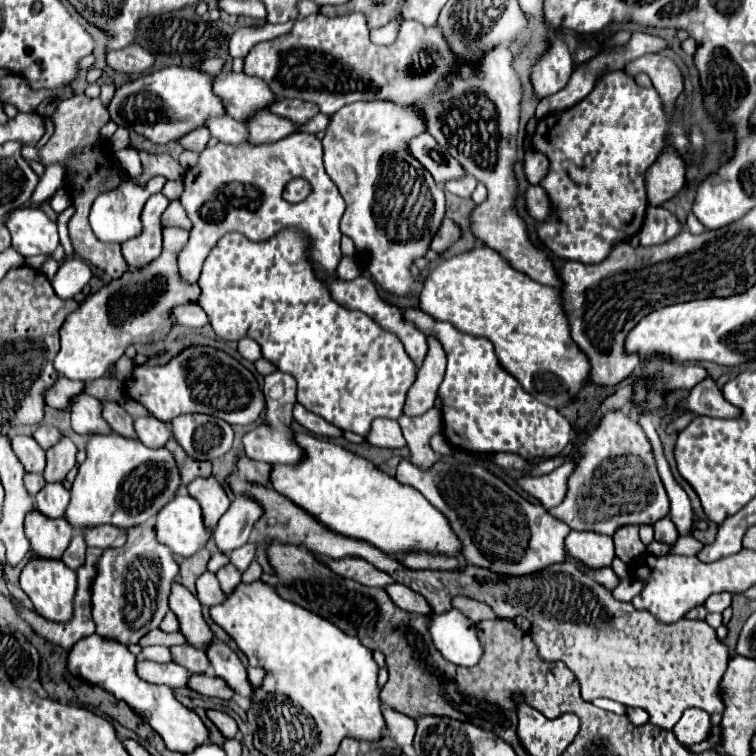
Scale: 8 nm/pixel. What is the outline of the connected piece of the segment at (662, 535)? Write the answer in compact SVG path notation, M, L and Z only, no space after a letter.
M666 516L654 524L654 540L670 544L670 546L678 540L678 530L676 530L674 522L670 520L670 516Z

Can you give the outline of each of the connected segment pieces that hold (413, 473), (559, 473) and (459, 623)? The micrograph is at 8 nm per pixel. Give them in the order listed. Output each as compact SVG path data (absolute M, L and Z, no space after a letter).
M400 462L396 480L416 488L446 516L462 542L460 556L466 564L488 568L500 576L524 576L528 572L540 572L540 568L548 568L548 564L566 560L564 538L570 528L552 518L542 506L518 496L482 466L436 462L434 468L422 472L412 462Z
M564 462L560 468L556 468L546 476L524 476L516 484L524 492L534 496L548 510L552 506L558 506L564 500L566 488L568 488L566 482L568 482L568 476L572 474L572 468L574 468L574 462Z
M456 608L444 614L432 614L428 632L436 650L450 664L472 668L482 658L484 650L476 636L476 624Z

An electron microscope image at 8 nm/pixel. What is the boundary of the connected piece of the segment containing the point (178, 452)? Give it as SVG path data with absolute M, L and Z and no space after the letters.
M174 438L168 440L168 450L172 452L176 466L180 468L180 488L186 488L196 478L208 478L210 476L212 464L210 462L196 462L196 460L188 458L188 454L176 444Z

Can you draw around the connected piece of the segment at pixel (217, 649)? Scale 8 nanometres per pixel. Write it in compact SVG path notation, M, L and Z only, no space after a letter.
M214 640L206 646L204 652L206 652L210 666L218 678L226 680L238 694L242 694L246 698L252 696L252 686L246 678L246 670L242 666L240 658L236 656L236 652L228 644Z

